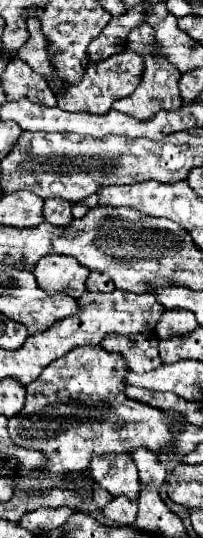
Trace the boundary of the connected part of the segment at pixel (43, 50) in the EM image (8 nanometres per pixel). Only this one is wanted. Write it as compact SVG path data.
M31 17L31 19L27 21L27 25L29 25L29 35L31 35L31 37L29 37L27 43L17 51L17 59L25 61L35 73L43 75L45 79L47 79L47 77L51 79L51 75L53 75L53 67L49 65L47 41L43 39L41 23L39 23L35 17Z

